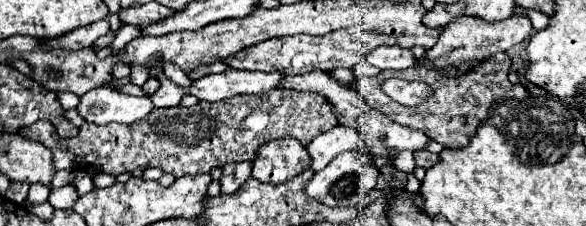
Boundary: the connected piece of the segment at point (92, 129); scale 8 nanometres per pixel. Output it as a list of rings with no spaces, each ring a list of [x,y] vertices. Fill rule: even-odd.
[[[277,89],[277,91],[269,91],[269,95],[235,95],[233,99],[225,99],[225,101],[217,101],[217,103],[199,101],[193,107],[181,107],[181,105],[169,107],[169,109],[155,107],[145,119],[139,119],[133,125],[83,123],[79,127],[79,135],[71,137],[71,139],[59,137],[53,123],[45,123],[45,121],[33,123],[33,127],[25,127],[17,133],[21,133],[21,137],[27,137],[31,141],[37,141],[37,143],[41,141],[41,145],[49,147],[49,151],[53,151],[53,167],[57,167],[57,171],[59,169],[95,167],[109,175],[121,175],[121,173],[129,173],[139,167],[143,167],[143,169],[159,167],[163,173],[183,177],[183,175],[209,173],[213,167],[221,167],[231,161],[253,161],[259,145],[273,141],[273,139],[295,137],[303,143],[303,147],[307,147],[317,135],[333,129],[335,125],[337,125],[337,117],[333,115],[331,105],[325,97],[321,97],[317,93],[299,93],[299,91],[291,91],[291,89]],[[57,139],[61,139],[61,143],[69,143],[71,155],[81,155],[81,163],[75,165],[69,157],[69,151],[63,151],[65,147],[61,147],[61,143],[57,143]]]

